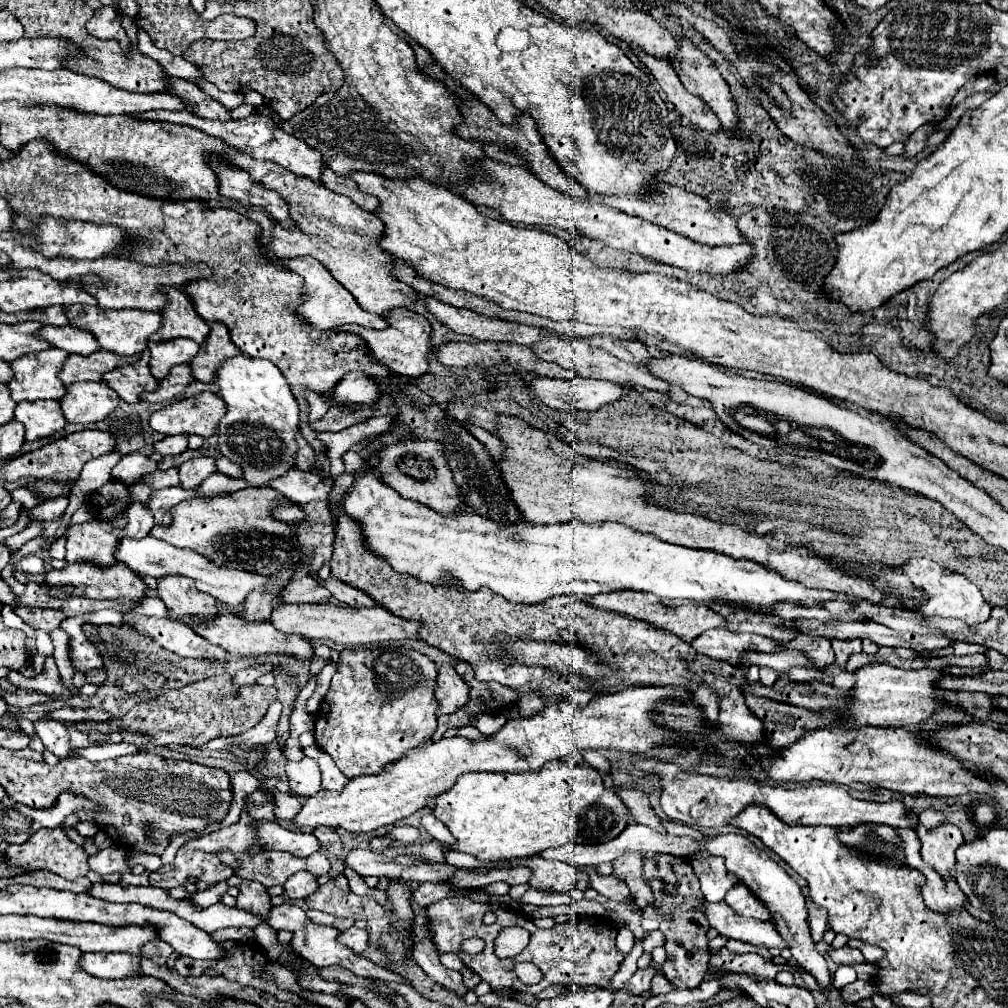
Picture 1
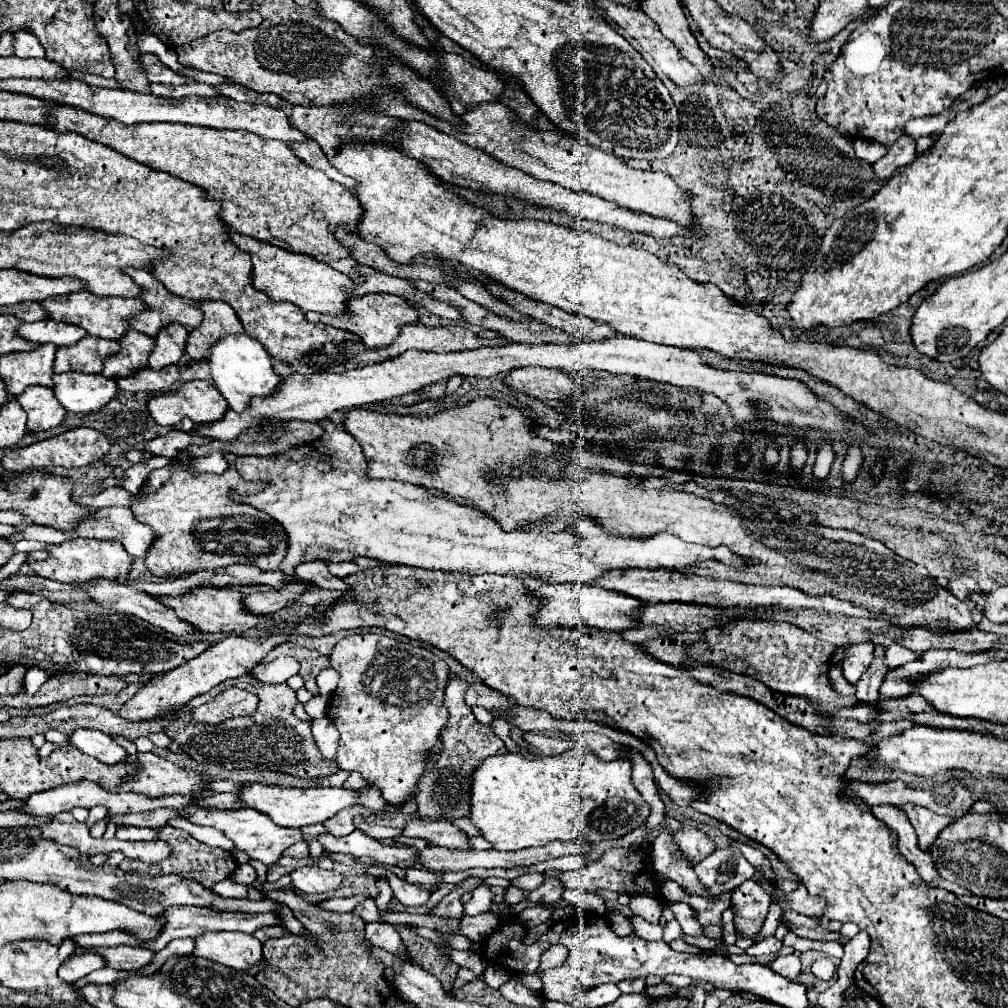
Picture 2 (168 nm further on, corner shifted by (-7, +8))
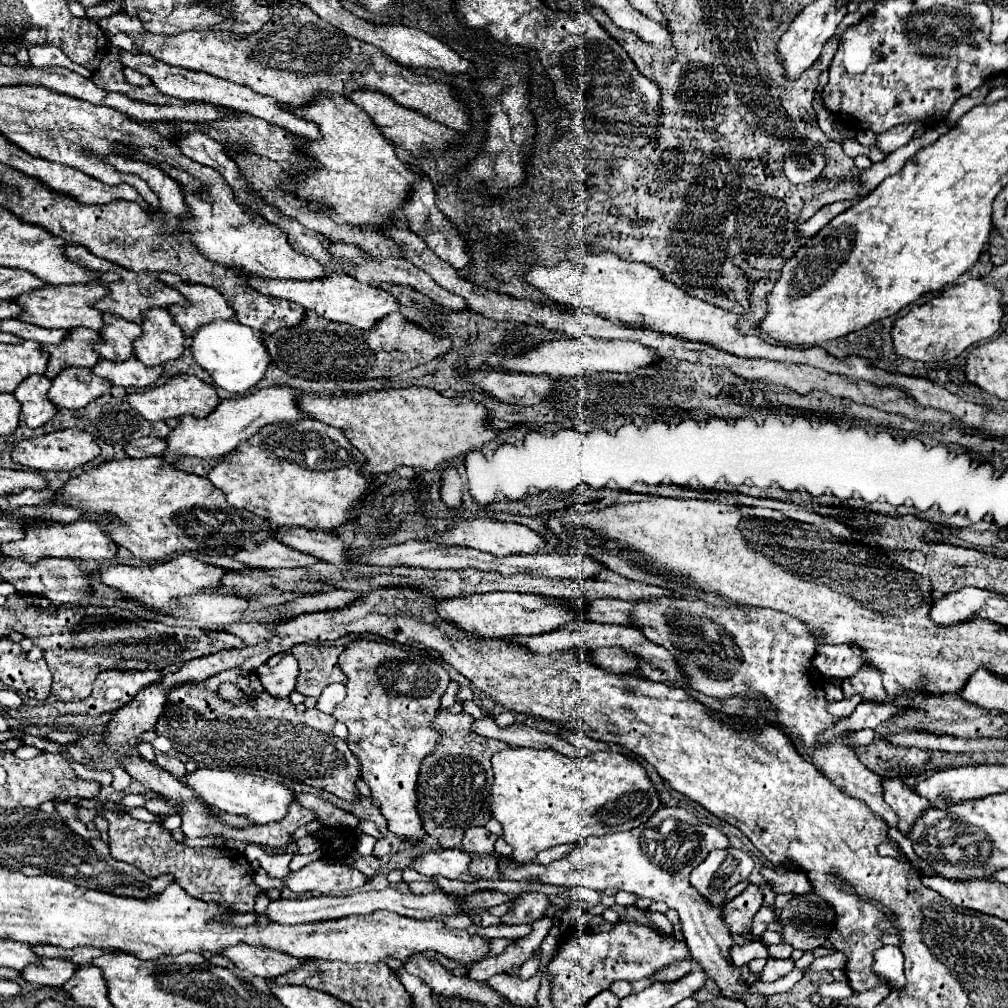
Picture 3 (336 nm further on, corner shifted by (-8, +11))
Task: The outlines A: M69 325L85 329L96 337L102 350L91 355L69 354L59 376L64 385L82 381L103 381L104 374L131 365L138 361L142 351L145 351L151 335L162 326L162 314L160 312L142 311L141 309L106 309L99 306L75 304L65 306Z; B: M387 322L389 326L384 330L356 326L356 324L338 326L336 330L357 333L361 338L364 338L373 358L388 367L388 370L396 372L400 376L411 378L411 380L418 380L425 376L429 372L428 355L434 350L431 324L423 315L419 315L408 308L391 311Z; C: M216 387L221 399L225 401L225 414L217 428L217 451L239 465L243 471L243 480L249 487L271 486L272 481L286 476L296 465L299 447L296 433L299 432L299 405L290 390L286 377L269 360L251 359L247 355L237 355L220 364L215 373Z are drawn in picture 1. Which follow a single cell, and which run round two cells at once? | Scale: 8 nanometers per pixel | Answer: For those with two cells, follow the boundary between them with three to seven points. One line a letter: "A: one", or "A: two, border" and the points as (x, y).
A: two, border (102, 349), (104, 348), (123, 355), (139, 354)
B: one
C: one

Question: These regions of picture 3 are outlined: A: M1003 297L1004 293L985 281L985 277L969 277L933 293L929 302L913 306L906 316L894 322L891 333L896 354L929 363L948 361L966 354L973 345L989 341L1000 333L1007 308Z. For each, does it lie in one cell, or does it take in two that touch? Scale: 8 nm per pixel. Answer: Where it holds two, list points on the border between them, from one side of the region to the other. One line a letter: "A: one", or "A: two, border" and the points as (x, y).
A: one

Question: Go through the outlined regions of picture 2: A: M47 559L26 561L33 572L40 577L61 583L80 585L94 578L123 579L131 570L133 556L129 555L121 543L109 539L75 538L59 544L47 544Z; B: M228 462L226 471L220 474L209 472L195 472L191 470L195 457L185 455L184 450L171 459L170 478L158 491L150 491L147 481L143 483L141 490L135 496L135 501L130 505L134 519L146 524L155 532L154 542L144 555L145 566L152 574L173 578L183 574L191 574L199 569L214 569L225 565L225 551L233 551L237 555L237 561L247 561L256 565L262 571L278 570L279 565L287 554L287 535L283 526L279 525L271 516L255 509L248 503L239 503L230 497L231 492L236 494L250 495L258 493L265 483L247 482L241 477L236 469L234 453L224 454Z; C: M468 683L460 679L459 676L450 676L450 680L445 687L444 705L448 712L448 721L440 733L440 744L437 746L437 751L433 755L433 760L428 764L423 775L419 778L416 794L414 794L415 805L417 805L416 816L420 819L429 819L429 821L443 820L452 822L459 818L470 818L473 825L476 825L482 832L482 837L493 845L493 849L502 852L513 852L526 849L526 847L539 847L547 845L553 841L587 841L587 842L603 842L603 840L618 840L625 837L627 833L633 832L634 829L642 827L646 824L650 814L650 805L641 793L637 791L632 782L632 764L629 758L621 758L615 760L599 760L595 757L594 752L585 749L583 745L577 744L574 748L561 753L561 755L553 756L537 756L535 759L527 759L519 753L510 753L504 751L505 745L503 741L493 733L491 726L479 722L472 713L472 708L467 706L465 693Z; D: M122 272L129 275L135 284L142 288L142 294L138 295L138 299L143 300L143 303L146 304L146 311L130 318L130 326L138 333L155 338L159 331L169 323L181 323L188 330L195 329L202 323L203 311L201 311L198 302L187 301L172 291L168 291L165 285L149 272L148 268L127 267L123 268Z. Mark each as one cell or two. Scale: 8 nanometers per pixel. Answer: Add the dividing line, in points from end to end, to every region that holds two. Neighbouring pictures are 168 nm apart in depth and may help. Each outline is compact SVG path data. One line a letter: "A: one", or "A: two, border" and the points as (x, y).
A: one
B: one
C: two, border (503, 752), (489, 755), (471, 775), (469, 816)
D: one

